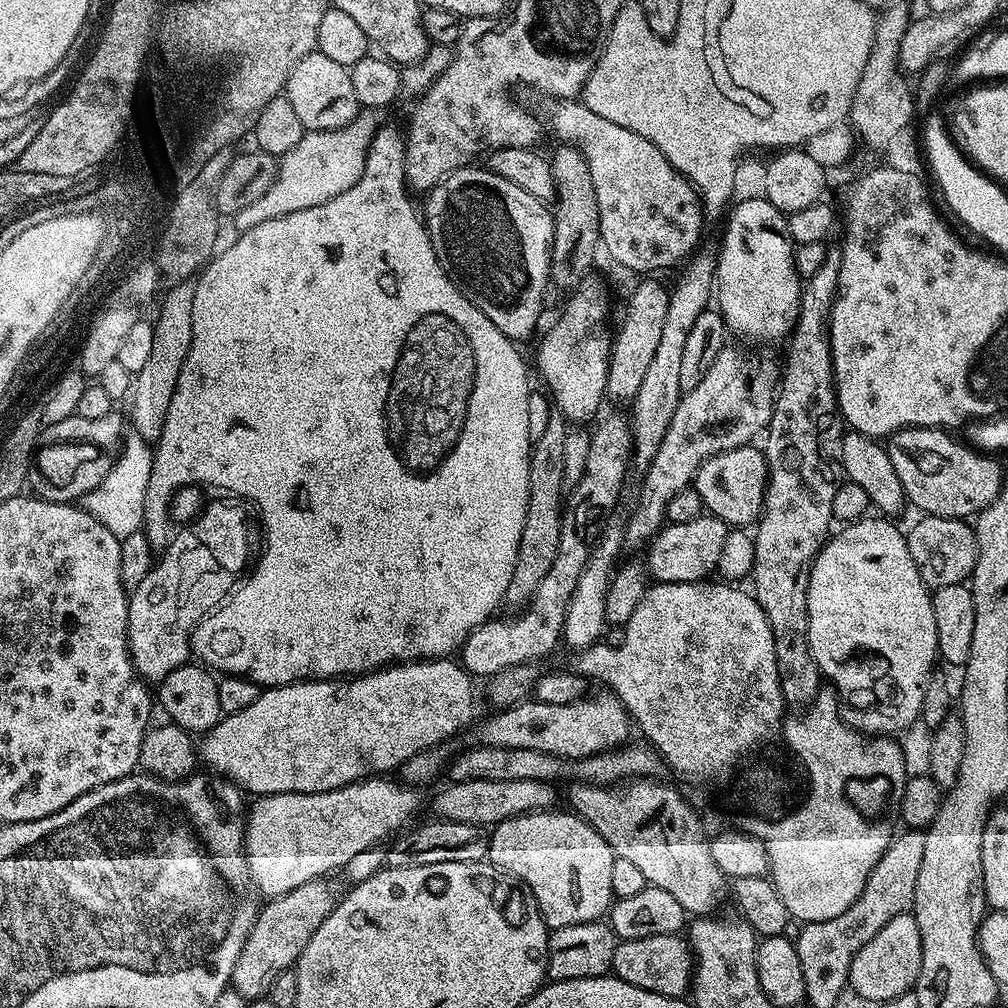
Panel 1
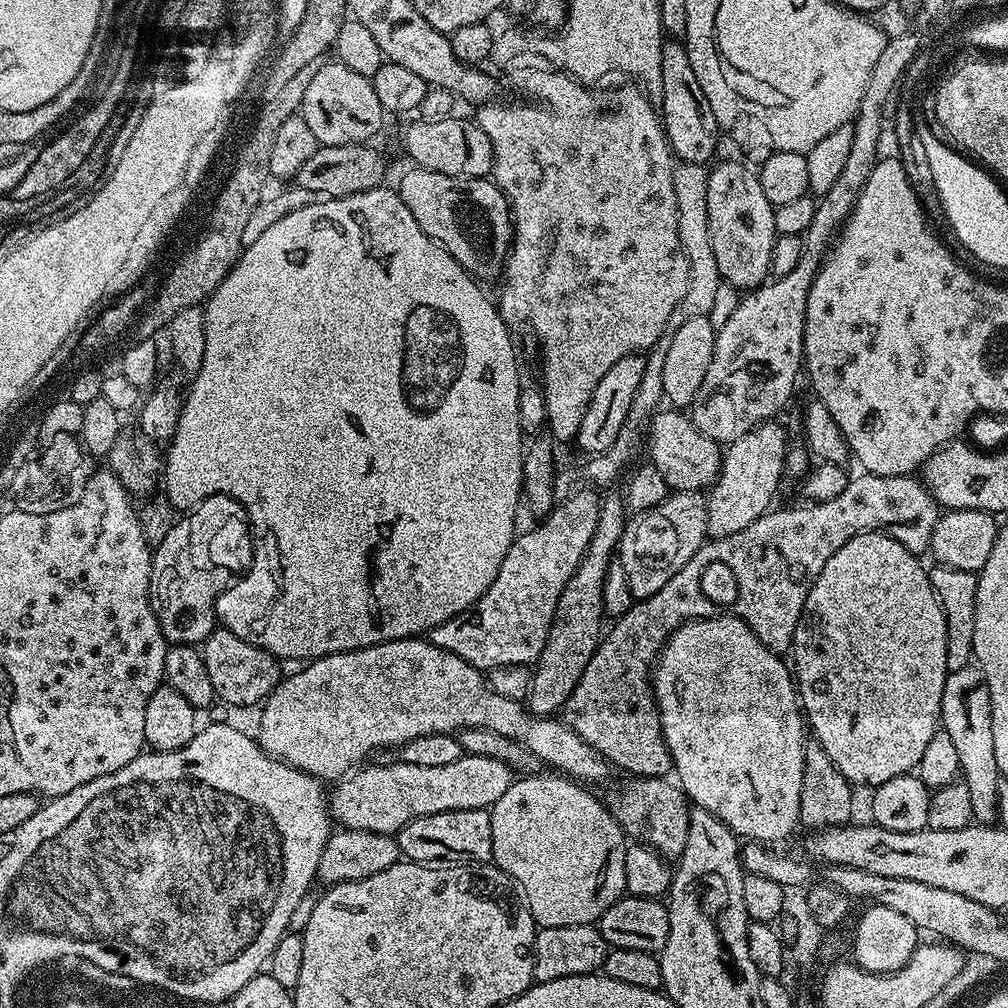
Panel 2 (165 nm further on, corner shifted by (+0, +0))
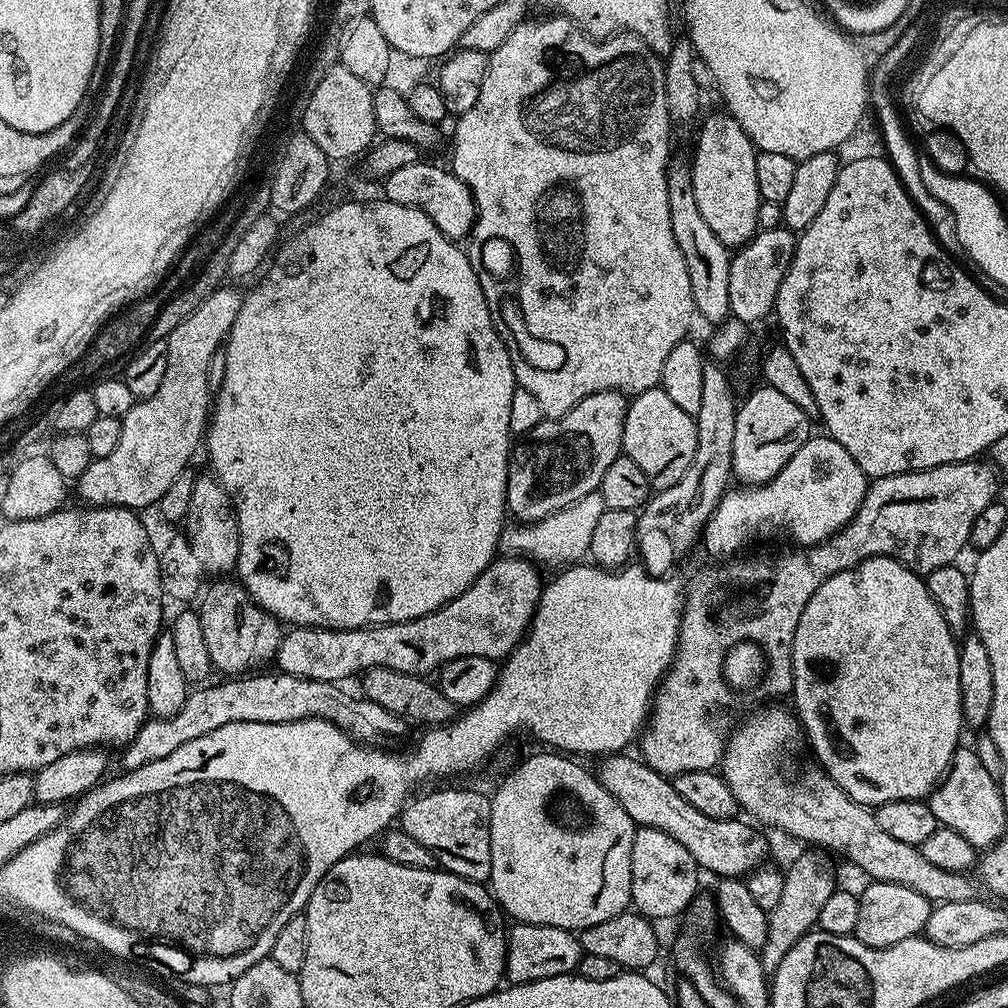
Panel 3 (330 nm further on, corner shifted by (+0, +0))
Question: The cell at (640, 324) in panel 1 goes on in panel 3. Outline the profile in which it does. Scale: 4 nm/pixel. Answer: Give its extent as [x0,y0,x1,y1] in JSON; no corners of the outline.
[508,392,630,525]

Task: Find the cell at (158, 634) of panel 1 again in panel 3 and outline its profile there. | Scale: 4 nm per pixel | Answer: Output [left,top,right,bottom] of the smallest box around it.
[186,474,240,574]

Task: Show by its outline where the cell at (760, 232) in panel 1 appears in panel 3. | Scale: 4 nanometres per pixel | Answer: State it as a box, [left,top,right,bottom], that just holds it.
[690,111,762,250]

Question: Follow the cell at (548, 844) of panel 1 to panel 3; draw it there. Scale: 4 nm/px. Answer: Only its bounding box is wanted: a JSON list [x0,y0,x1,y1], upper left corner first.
[490,750,638,933]

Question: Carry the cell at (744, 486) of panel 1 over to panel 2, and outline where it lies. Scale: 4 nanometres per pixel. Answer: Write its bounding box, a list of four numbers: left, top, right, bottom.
[646,411,721,493]

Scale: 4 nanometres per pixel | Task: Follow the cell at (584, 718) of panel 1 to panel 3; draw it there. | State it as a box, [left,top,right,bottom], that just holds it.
[638,458,998,778]

